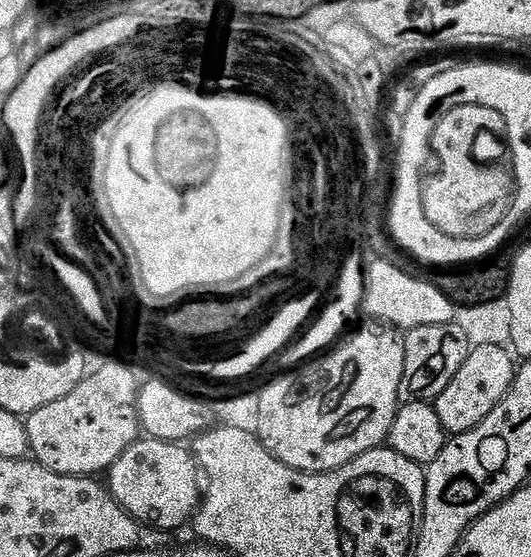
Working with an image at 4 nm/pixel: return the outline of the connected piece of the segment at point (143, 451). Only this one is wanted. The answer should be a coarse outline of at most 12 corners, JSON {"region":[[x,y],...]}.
{"region":[[139,438],[108,490],[133,519],[174,533],[203,498],[185,446]]}

